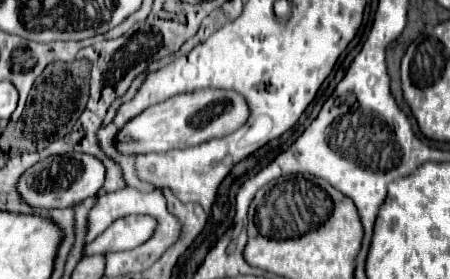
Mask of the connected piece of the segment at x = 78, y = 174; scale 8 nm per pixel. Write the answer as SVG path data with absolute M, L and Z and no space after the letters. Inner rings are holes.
M66 153L66 155L56 155L56 157L48 157L36 165L32 165L20 179L18 183L18 191L22 195L22 199L26 203L30 203L32 207L46 207L46 209L54 209L54 207L74 207L80 201L94 197L106 179L106 167L100 159L96 159L94 155L86 155L86 153Z

